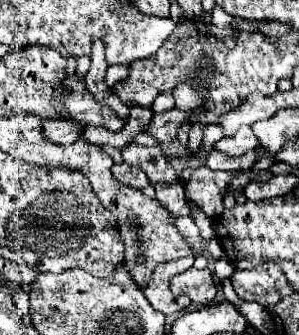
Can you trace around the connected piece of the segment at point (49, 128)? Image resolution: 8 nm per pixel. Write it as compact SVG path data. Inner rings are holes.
M41 120L41 122L43 122L43 134L51 142L66 147L81 138L83 128L87 126L85 122L77 122L75 120Z

